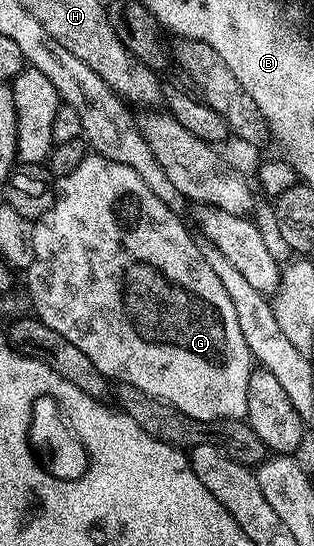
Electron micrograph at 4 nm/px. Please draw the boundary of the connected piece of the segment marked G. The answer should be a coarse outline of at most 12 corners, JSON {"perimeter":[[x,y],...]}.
{"perimeter":[[125,164],[57,179],[24,272],[107,380],[242,420],[252,359]]}

